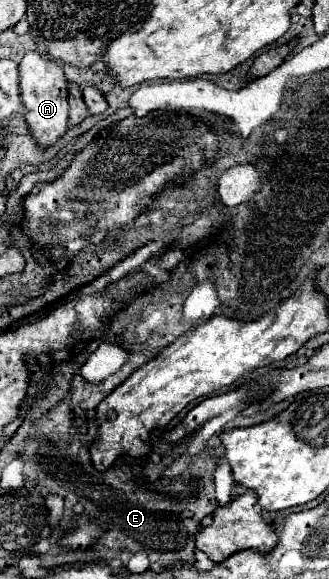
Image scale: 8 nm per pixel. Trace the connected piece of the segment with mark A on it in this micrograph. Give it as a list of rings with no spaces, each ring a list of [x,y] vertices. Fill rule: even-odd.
[[[36,51],[26,53],[20,63],[20,91],[24,101],[24,119],[30,135],[34,137],[38,147],[52,147],[68,129],[68,91],[62,67],[50,59],[44,59]]]

